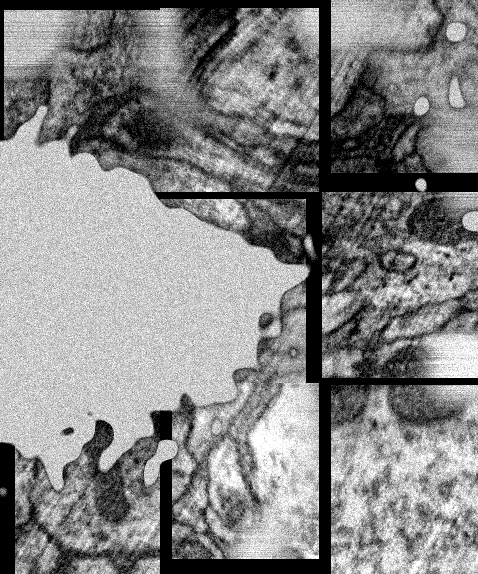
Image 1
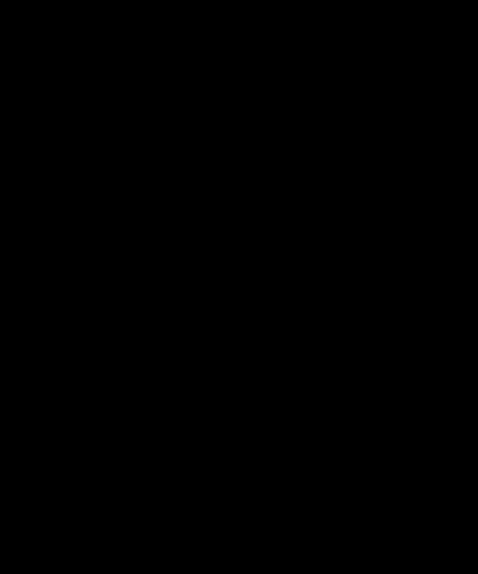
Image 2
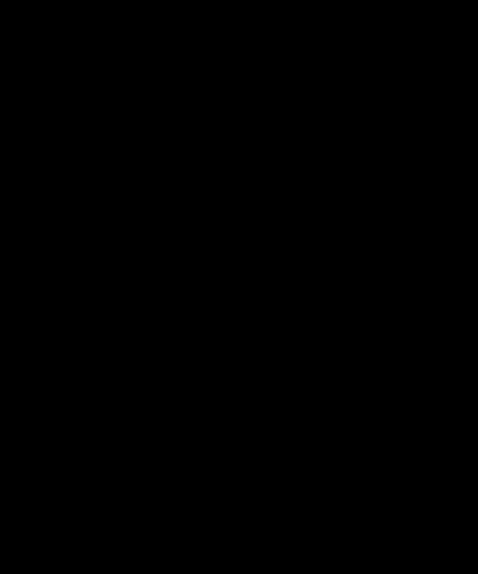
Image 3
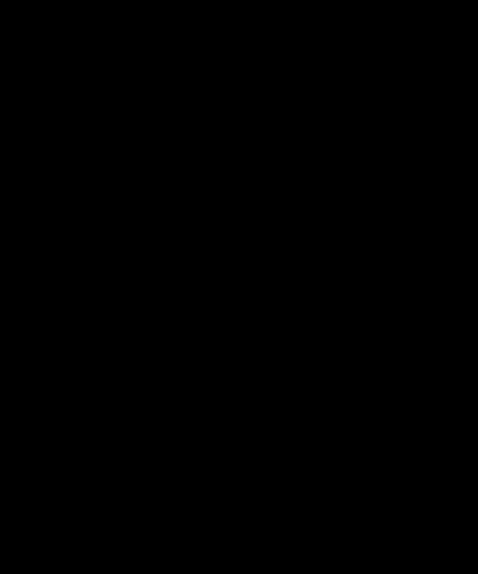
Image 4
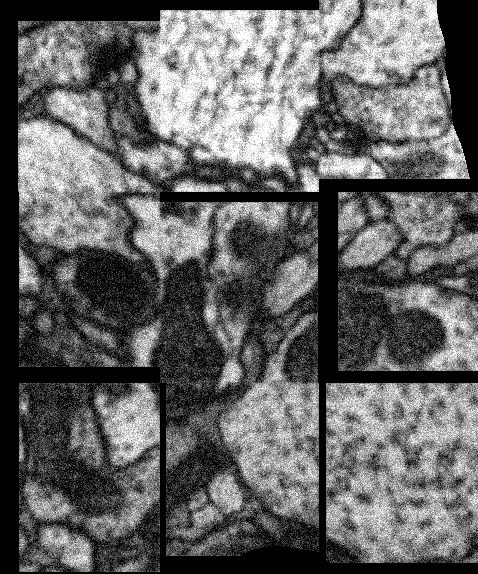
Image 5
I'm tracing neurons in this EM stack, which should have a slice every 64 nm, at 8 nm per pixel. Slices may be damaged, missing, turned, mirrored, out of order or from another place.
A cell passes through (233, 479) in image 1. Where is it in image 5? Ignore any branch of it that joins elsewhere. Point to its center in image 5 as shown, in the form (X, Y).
(225, 493)

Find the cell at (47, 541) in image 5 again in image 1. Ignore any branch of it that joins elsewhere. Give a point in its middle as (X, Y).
(85, 573)

